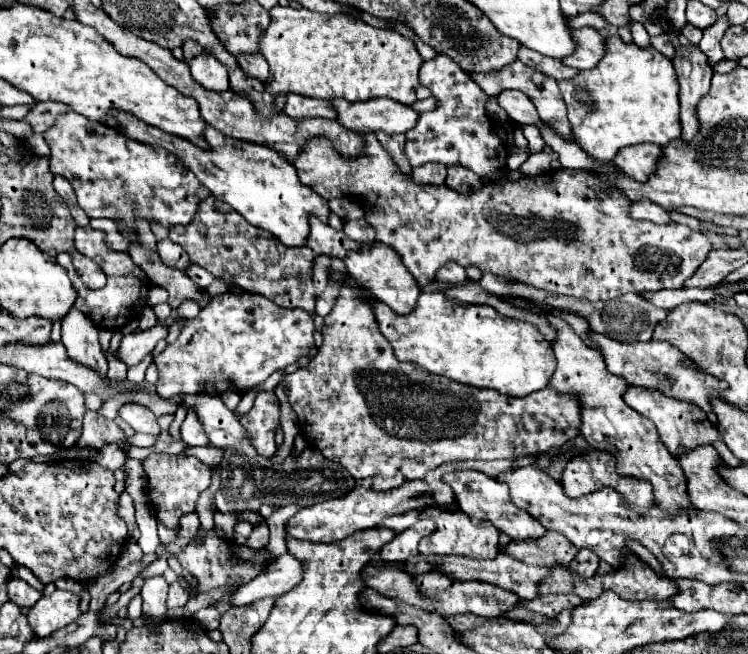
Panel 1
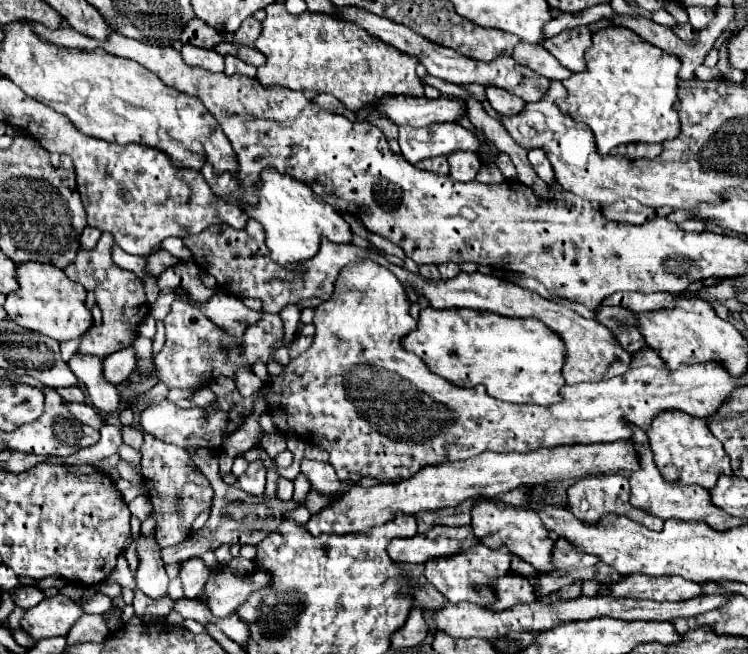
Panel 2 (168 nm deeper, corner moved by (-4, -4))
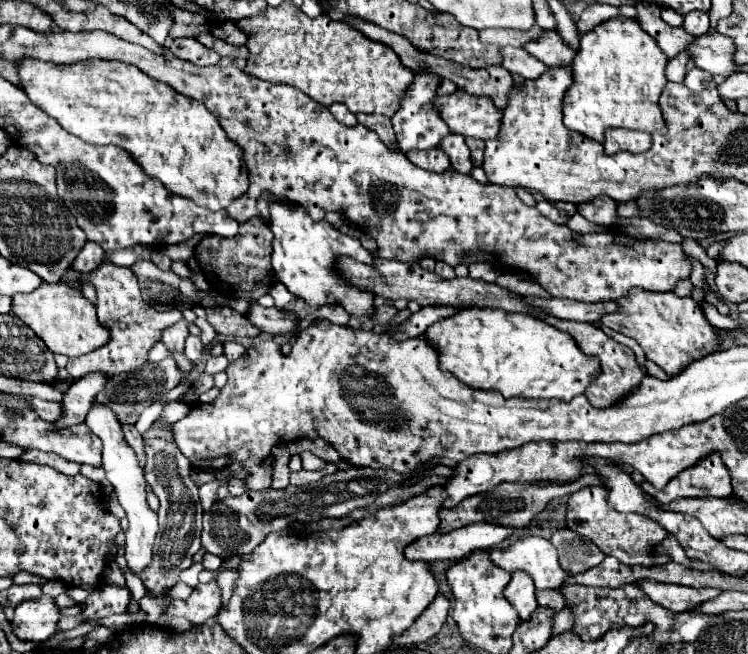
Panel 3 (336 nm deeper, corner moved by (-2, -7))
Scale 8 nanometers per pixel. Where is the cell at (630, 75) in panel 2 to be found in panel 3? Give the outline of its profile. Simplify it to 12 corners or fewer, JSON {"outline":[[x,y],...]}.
{"outline":[[632,18],[580,38],[564,124],[666,134],[668,56]]}

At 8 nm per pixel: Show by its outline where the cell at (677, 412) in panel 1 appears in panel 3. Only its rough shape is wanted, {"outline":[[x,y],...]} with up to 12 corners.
{"outline":[[718,452],[682,470],[656,500],[732,496]]}

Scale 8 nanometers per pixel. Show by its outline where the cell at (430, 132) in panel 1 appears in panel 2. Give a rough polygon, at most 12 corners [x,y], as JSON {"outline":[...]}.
{"outline":[[456,123],[402,125],[398,143],[410,163],[476,153],[476,137]]}

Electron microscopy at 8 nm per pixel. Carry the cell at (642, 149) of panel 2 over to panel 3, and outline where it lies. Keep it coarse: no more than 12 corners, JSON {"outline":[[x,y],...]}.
{"outline":[[606,132],[606,154],[642,154],[652,146],[646,132]]}

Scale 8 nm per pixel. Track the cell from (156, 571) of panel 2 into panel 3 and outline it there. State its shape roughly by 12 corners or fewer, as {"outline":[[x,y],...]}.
{"outline":[[94,402],[86,426],[104,442],[102,468],[128,516],[126,560],[152,562],[156,512],[112,408]]}

